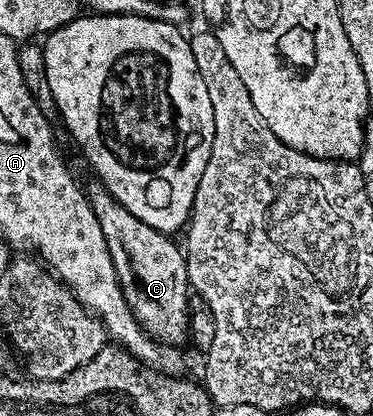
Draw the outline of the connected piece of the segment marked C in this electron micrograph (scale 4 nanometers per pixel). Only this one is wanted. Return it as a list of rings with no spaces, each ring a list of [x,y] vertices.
[[[100,181],[85,184],[86,200],[90,202],[96,221],[100,221],[100,233],[108,241],[108,253],[116,269],[116,277],[122,286],[124,297],[138,318],[138,324],[151,339],[171,348],[186,343],[190,329],[192,299],[190,284],[186,282],[186,255],[183,248],[173,243],[165,231],[144,225],[140,217],[128,213],[113,193]]]

